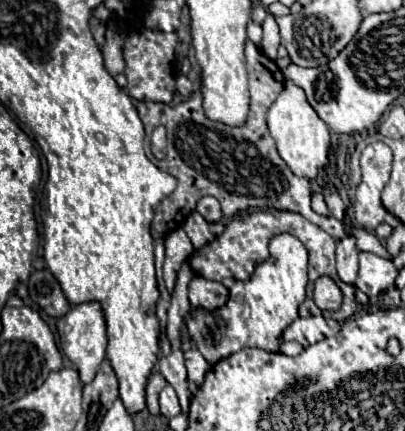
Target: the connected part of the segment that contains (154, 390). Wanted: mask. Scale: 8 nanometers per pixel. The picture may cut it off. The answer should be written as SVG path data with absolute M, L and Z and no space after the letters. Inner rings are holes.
M152 373L148 379L148 387L146 387L146 407L150 411L150 415L158 415L158 393L162 391L162 387L166 385L166 379L160 373Z

